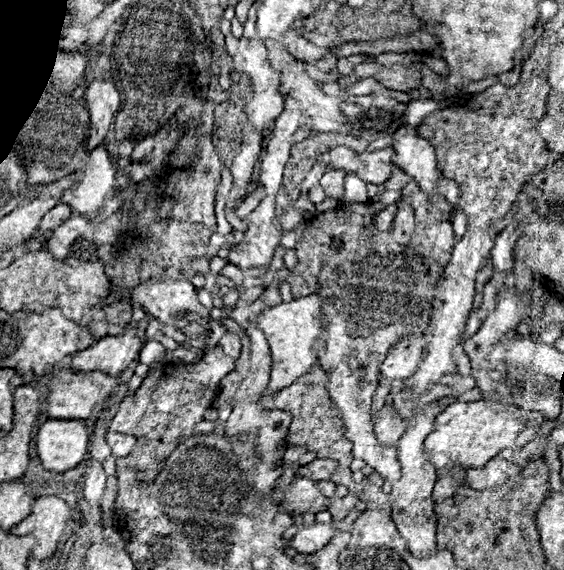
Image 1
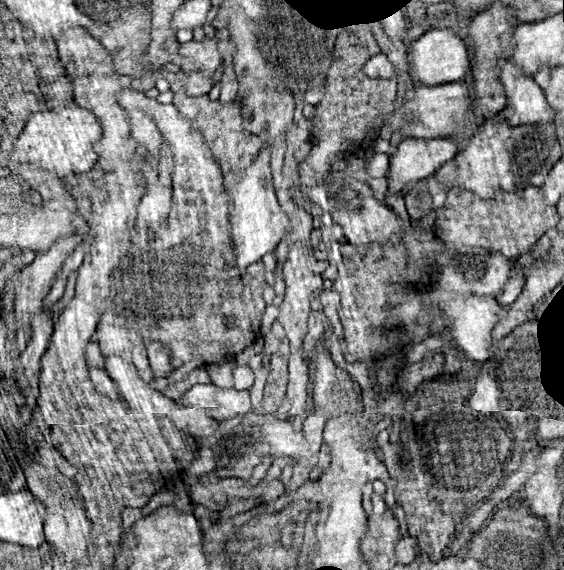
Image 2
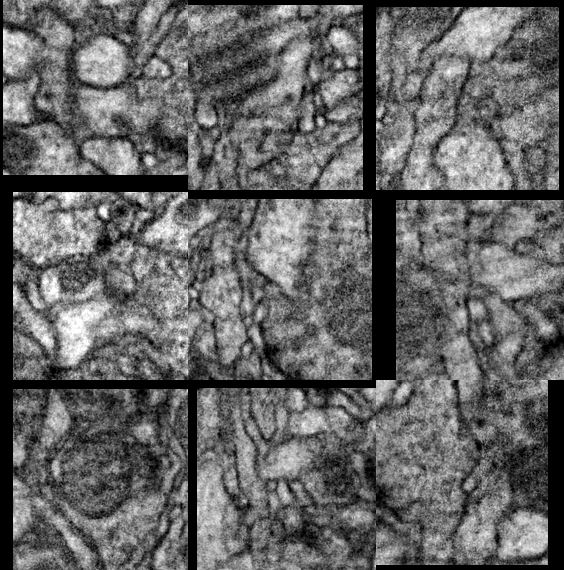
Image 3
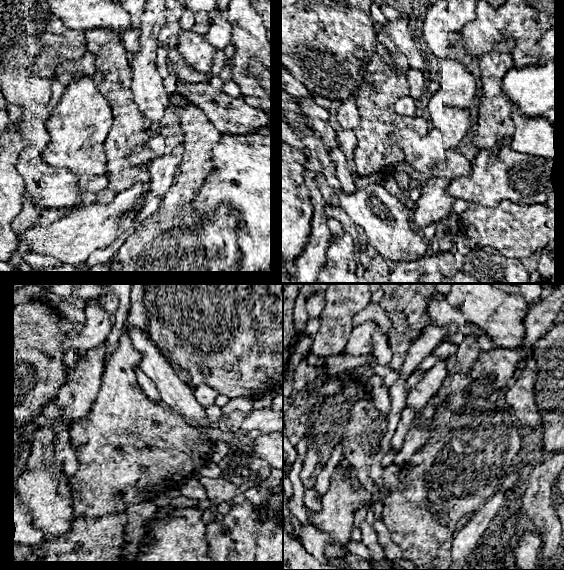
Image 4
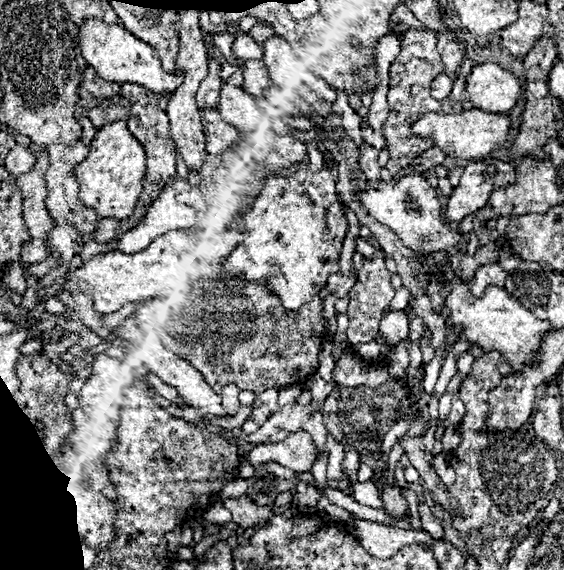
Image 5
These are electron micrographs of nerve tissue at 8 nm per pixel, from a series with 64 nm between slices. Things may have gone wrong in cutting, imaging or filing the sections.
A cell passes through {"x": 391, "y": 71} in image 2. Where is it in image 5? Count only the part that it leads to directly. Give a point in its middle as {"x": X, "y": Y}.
{"x": 441, "y": 89}

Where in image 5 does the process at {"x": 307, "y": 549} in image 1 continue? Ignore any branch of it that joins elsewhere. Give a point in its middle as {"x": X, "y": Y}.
{"x": 244, "y": 48}

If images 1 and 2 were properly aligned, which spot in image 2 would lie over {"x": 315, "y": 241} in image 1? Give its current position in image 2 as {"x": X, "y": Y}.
{"x": 249, "y": 319}

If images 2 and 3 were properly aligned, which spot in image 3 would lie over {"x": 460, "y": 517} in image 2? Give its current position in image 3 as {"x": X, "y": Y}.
{"x": 93, "y": 545}

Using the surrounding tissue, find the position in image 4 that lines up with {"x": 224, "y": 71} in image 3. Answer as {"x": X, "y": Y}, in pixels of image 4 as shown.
{"x": 329, "y": 71}

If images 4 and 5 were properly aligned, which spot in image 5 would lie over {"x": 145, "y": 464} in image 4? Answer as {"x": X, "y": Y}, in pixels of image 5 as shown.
{"x": 174, "y": 487}

